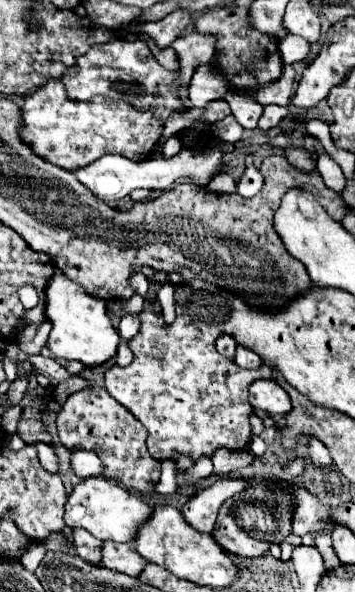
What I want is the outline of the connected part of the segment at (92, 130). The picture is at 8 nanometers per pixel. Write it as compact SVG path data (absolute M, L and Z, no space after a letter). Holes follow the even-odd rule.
M49 79L43 87L25 97L25 103L21 107L25 129L21 133L21 139L31 143L35 153L63 169L89 165L105 153L121 153L123 157L129 157L133 161L149 159L163 131L163 125L159 121L153 121L149 113L135 111L131 105L125 105L125 111L121 113L116 109L116 104L124 104L123 99L112 102L96 96L91 100L73 101L67 97L67 89L61 79ZM95 98L104 102L91 101Z

